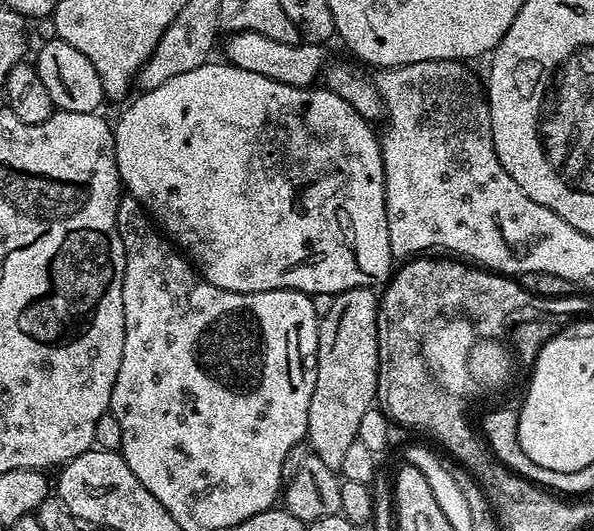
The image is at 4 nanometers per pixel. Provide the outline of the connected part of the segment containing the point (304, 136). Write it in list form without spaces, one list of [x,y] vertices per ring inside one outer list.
[[[211,61],[200,65],[200,69],[192,69],[192,73],[184,73],[180,77],[172,77],[172,81],[164,81],[160,89],[142,91],[139,99],[119,117],[118,123],[113,124],[114,144],[116,145],[116,165],[122,178],[125,194],[131,195],[142,207],[146,208],[155,224],[185,254],[191,264],[196,268],[202,278],[207,279],[212,285],[216,285],[225,291],[239,291],[240,293],[260,293],[261,291],[303,291],[304,294],[314,296],[320,293],[339,295],[341,291],[356,289],[357,287],[369,287],[371,289],[381,288],[389,284],[392,274],[392,256],[390,254],[390,242],[388,241],[388,217],[386,216],[386,190],[384,189],[384,165],[382,164],[382,145],[376,131],[373,131],[367,120],[361,119],[359,115],[345,113],[346,115],[290,115],[290,103],[286,99],[278,99],[276,84],[273,79],[262,79],[260,73],[248,73],[248,69],[234,67],[225,61]]]

